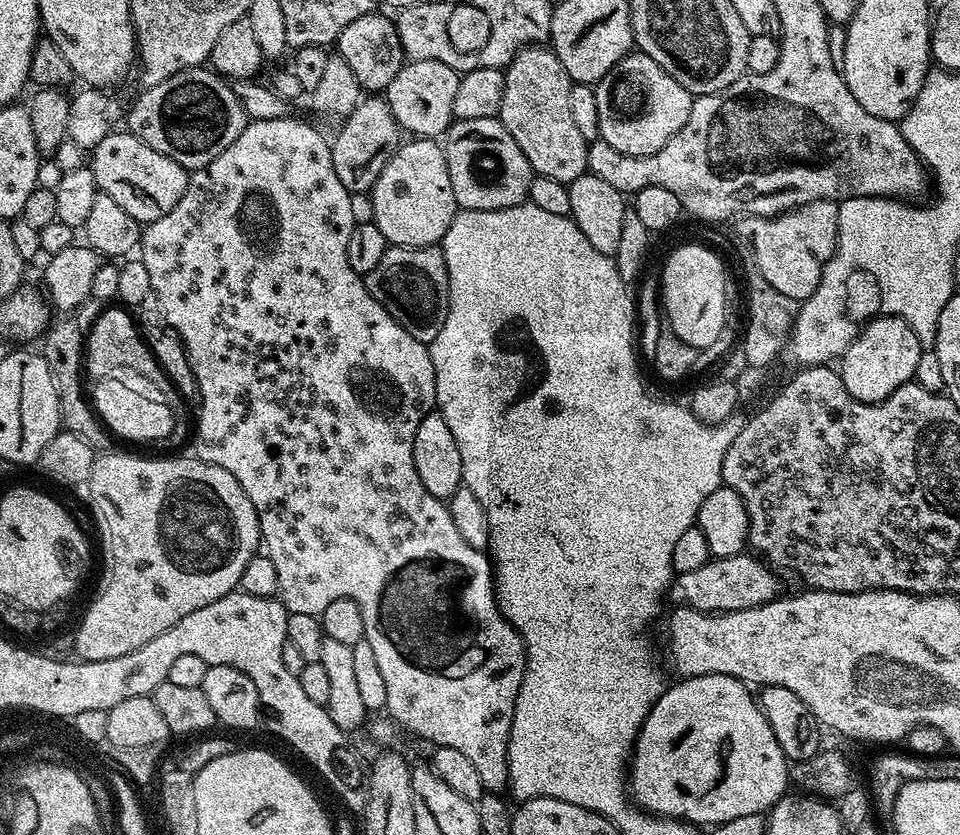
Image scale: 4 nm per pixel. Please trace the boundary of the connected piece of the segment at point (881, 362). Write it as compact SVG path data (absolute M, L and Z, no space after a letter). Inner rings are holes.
M879 315L861 327L839 361L838 371L846 390L850 390L855 400L877 404L915 377L921 351L918 338L906 321L896 316Z

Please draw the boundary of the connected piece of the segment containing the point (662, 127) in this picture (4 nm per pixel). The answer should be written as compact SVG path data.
M639 50L622 57L602 79L596 81L594 87L598 102L599 139L610 142L614 150L627 156L649 156L662 150L662 146L666 146L666 142L670 142L670 138L674 138L674 134L686 126L686 118L690 118L694 99L692 93L674 82L674 78L670 78L670 74L666 74L666 70L662 70L654 58Z

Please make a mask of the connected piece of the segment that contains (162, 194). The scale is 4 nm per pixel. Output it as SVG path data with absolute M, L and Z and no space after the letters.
M127 130L109 132L92 149L91 156L90 167L97 189L114 198L114 202L118 202L118 206L122 206L122 210L141 225L162 218L162 214L170 214L188 188L189 169L174 162L174 158L166 158L166 154L158 154L158 150L146 146L146 142Z

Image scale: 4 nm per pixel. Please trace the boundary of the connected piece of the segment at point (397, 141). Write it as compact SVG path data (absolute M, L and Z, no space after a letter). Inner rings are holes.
M376 94L361 99L360 104L344 117L337 128L340 129L336 137L330 140L334 174L338 174L338 179L348 192L371 193L372 187L378 182L378 174L382 174L386 162L402 143L402 129L392 116L387 99Z

